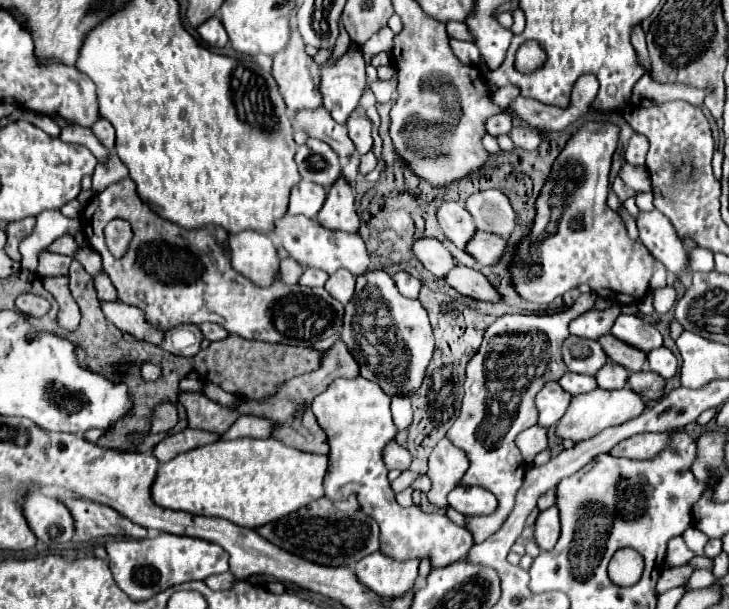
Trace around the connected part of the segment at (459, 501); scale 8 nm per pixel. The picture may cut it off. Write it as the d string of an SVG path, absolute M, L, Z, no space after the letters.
M455 486L449 496L449 506L463 516L485 516L497 508L497 498L479 486Z

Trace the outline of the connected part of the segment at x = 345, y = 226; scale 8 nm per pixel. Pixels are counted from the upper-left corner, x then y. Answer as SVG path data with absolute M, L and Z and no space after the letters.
M339 176L327 192L325 204L319 210L317 220L329 230L359 230L359 216L355 212L355 192L343 176Z

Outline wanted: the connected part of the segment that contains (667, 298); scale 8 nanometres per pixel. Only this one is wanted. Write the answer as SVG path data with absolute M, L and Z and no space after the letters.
M665 286L661 290L655 290L655 312L657 314L665 314L677 300L677 292L673 286Z

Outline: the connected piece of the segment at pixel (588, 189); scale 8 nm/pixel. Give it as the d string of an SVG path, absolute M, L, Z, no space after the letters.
M585 122L573 138L567 142L559 158L555 160L551 174L537 198L537 218L531 234L521 242L515 254L515 262L511 268L515 290L529 302L549 304L557 296L563 296L567 290L587 284L595 290L597 296L609 298L617 304L627 304L629 300L641 300L647 294L649 280L653 276L653 256L645 246L627 236L623 220L617 212L607 206L607 190L609 190L609 170L611 160L617 148L619 128L609 122Z

